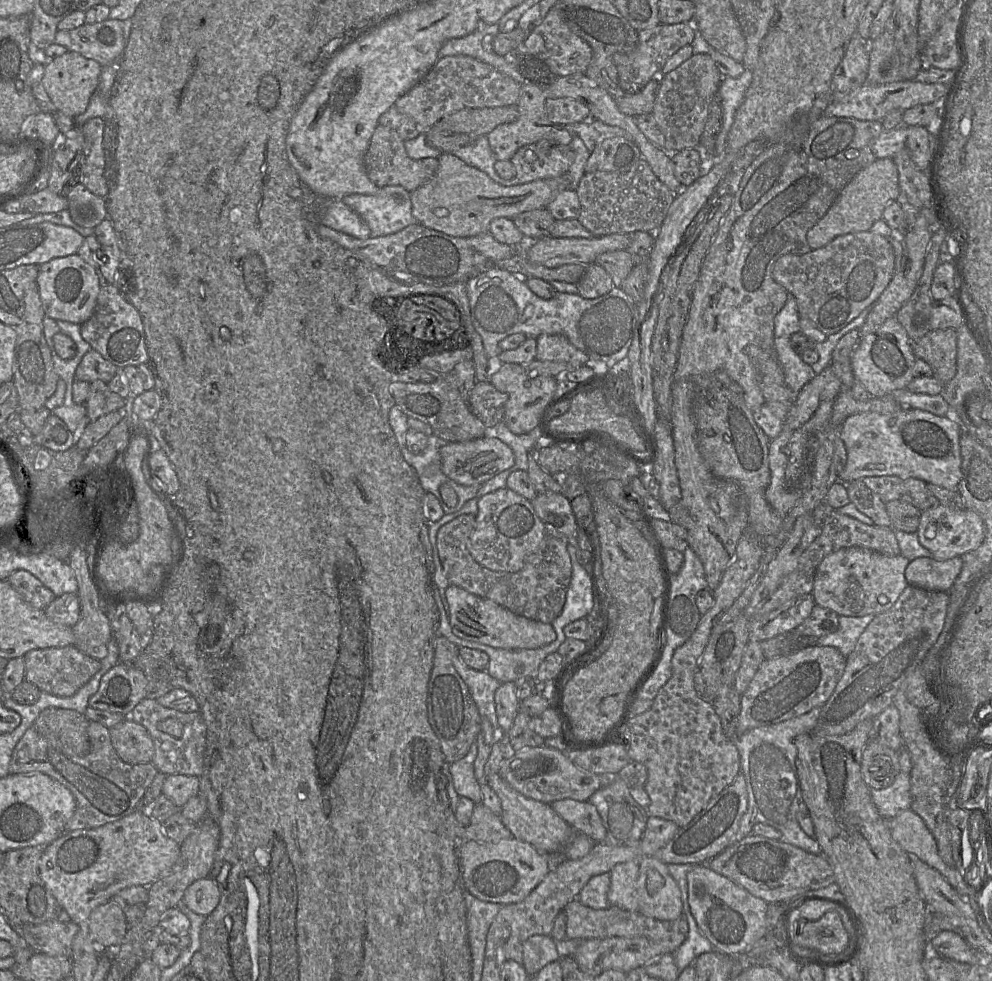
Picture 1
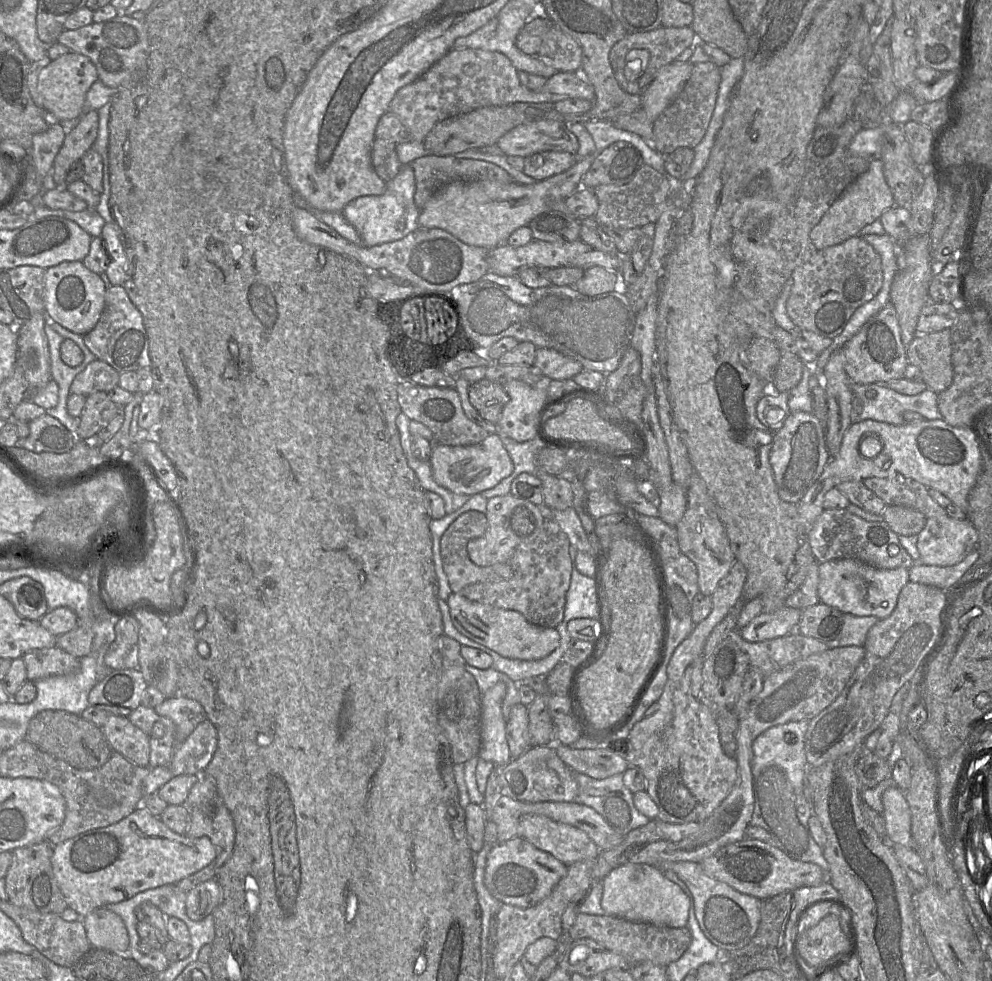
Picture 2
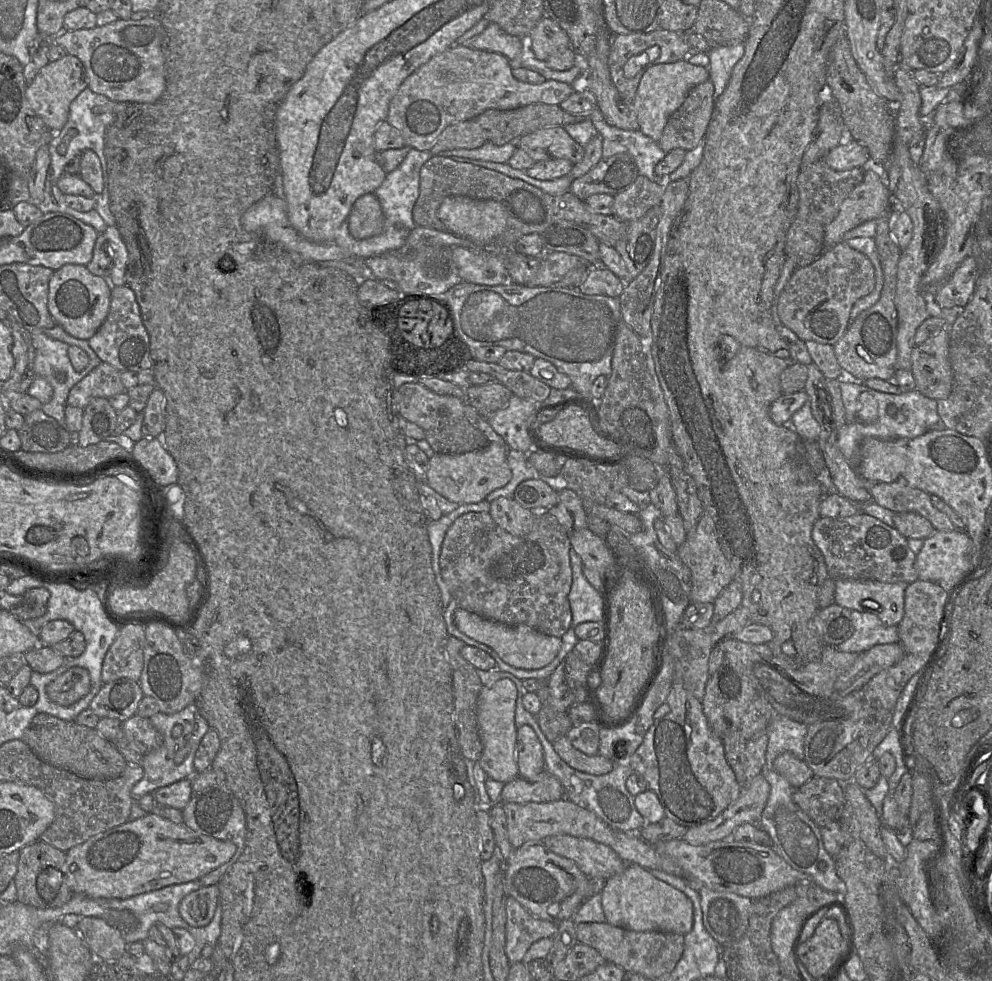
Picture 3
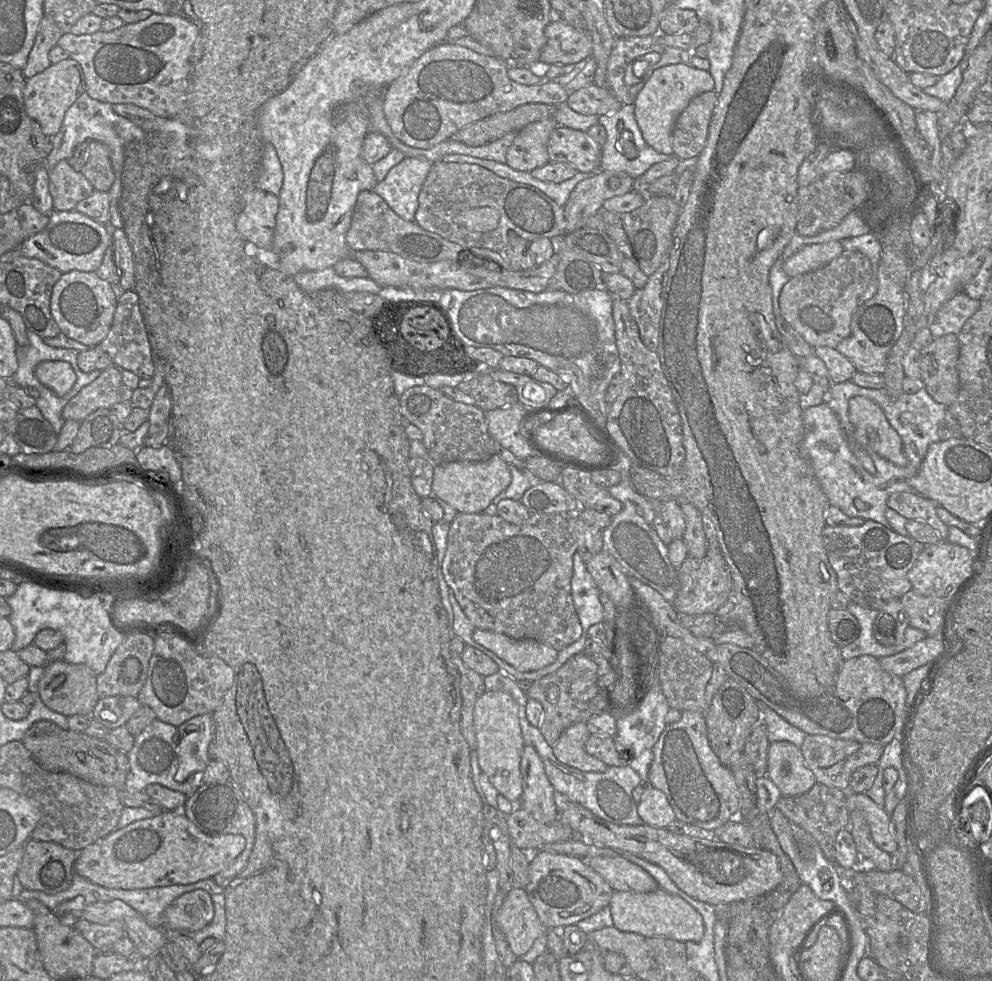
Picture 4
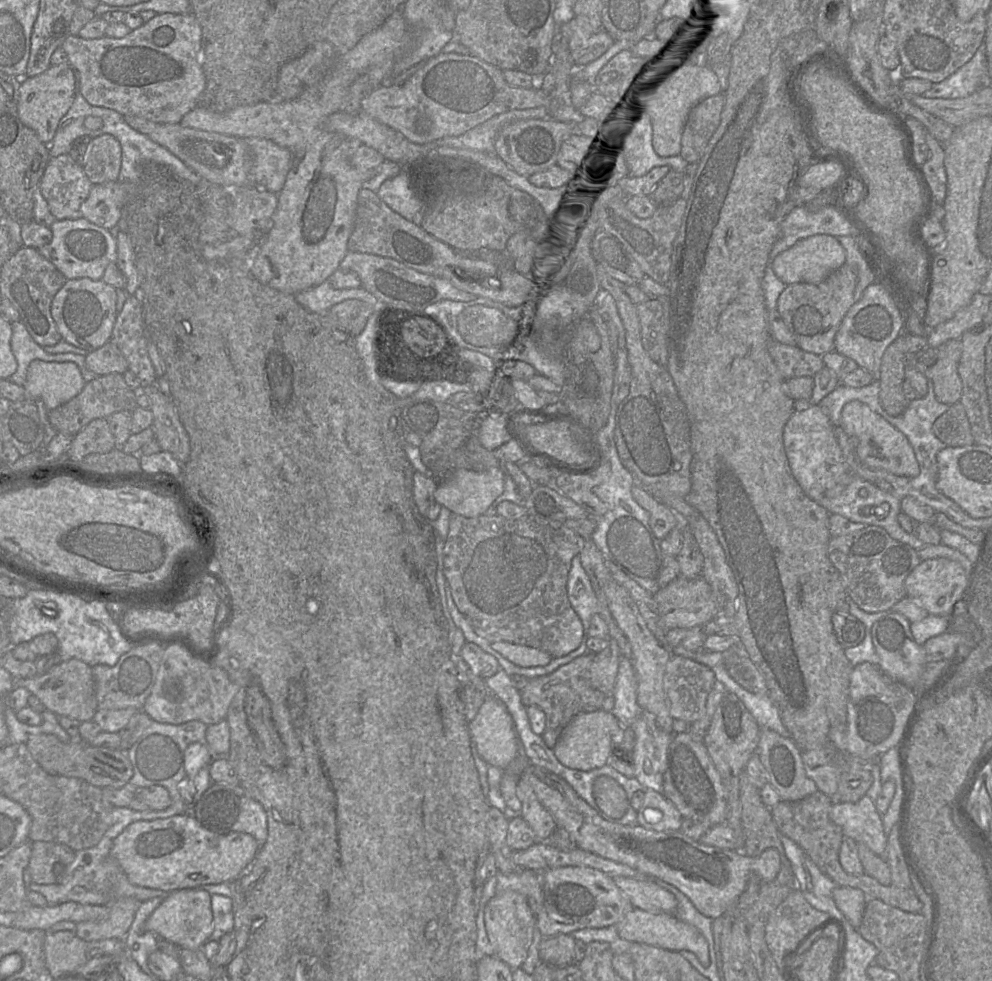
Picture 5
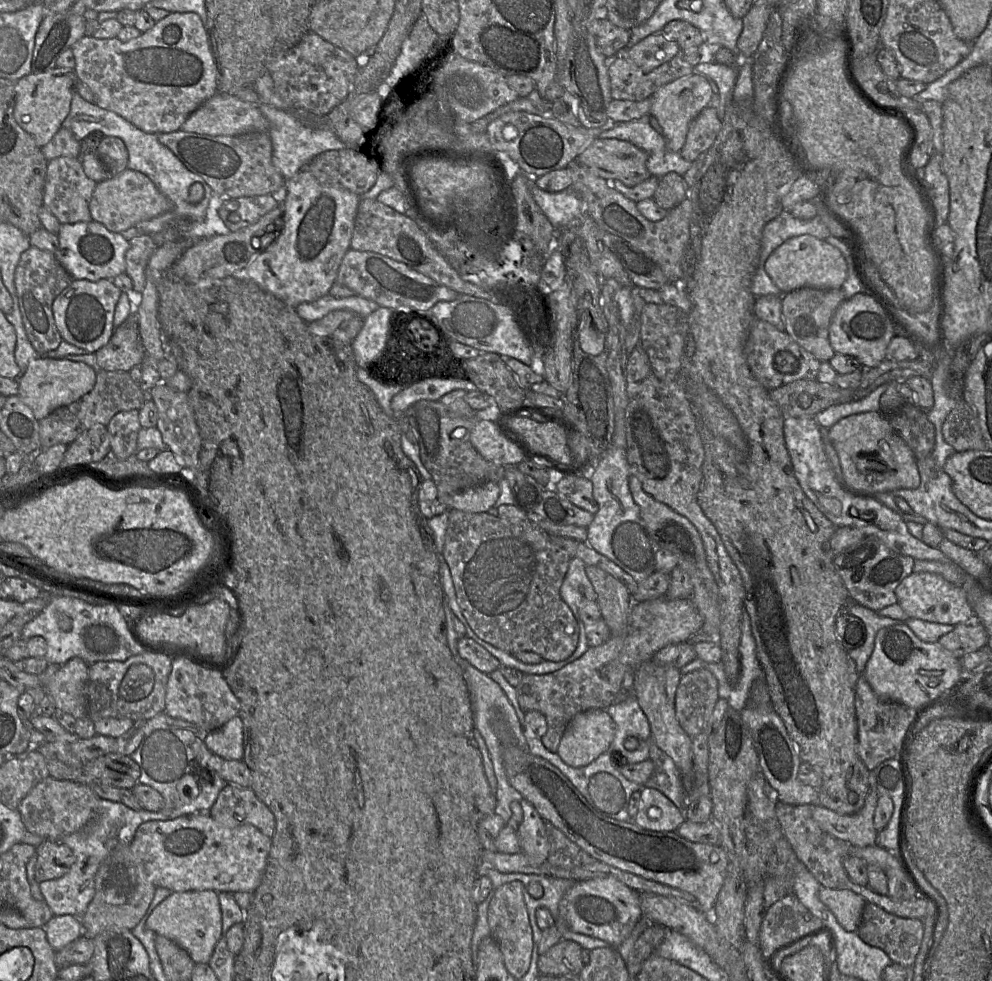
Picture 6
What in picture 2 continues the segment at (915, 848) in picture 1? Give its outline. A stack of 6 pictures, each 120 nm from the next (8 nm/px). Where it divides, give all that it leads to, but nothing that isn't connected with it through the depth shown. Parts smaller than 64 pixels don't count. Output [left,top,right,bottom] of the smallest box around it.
[882,787,914,848]

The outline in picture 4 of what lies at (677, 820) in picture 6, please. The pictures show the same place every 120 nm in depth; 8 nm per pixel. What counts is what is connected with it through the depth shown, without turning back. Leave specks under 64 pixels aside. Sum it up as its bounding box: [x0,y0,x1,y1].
[638,787,676,828]

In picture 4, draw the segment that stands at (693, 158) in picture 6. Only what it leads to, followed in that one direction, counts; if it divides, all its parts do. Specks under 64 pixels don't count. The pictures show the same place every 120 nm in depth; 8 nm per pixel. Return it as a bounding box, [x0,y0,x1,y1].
[673,90,718,160]

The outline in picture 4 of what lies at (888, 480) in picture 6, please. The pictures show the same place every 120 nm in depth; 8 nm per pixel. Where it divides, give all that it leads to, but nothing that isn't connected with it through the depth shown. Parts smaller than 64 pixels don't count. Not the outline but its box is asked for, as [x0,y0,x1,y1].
[848,396,908,467]

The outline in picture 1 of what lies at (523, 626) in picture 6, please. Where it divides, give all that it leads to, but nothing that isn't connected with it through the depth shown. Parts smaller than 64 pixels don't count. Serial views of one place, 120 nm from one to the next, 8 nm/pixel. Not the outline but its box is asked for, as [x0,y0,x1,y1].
[438,514,572,624]

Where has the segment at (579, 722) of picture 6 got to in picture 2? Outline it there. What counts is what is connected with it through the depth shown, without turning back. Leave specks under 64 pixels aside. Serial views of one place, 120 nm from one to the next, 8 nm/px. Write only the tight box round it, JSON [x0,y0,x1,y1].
[554,744,629,780]

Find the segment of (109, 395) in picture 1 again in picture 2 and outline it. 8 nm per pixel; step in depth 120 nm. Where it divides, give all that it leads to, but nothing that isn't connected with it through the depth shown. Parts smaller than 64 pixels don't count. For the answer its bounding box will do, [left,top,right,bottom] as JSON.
[76,392,121,440]

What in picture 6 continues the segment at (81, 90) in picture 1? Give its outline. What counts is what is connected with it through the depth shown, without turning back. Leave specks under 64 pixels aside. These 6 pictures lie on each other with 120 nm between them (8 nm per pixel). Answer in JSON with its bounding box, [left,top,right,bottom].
[14,68,77,147]

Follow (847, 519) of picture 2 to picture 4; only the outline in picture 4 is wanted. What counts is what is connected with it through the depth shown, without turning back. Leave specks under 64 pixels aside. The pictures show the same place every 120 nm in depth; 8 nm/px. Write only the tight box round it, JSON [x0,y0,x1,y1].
[822,520,919,611]

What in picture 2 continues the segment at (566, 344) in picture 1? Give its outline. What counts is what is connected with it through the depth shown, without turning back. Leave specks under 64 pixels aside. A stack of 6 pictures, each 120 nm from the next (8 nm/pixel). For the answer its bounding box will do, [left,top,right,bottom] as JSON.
[534,348,583,380]

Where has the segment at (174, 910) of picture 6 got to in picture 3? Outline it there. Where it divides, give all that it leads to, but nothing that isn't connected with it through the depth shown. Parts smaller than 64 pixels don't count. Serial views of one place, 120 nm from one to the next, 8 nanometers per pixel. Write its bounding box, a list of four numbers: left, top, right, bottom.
[179,885,219,926]

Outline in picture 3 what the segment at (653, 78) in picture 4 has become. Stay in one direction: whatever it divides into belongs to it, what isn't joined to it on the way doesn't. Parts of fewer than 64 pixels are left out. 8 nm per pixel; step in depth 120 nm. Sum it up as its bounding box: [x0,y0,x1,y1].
[632,60,709,143]

